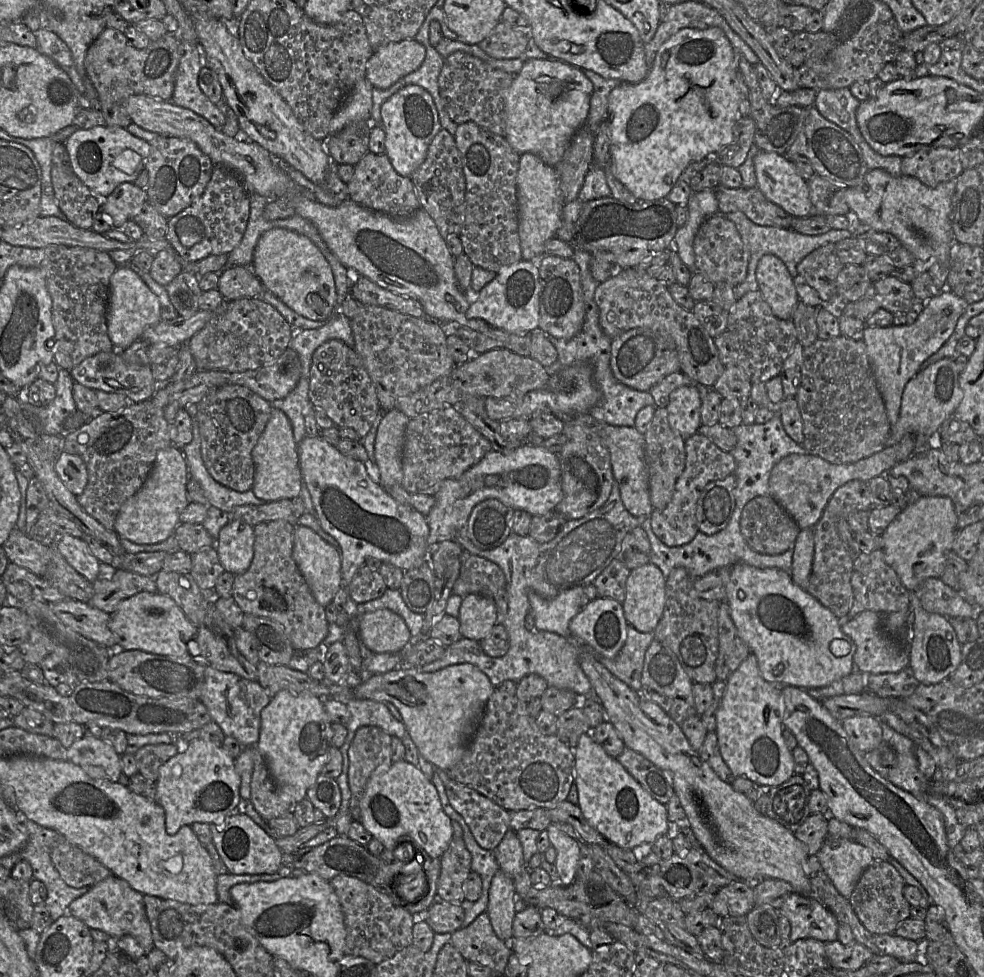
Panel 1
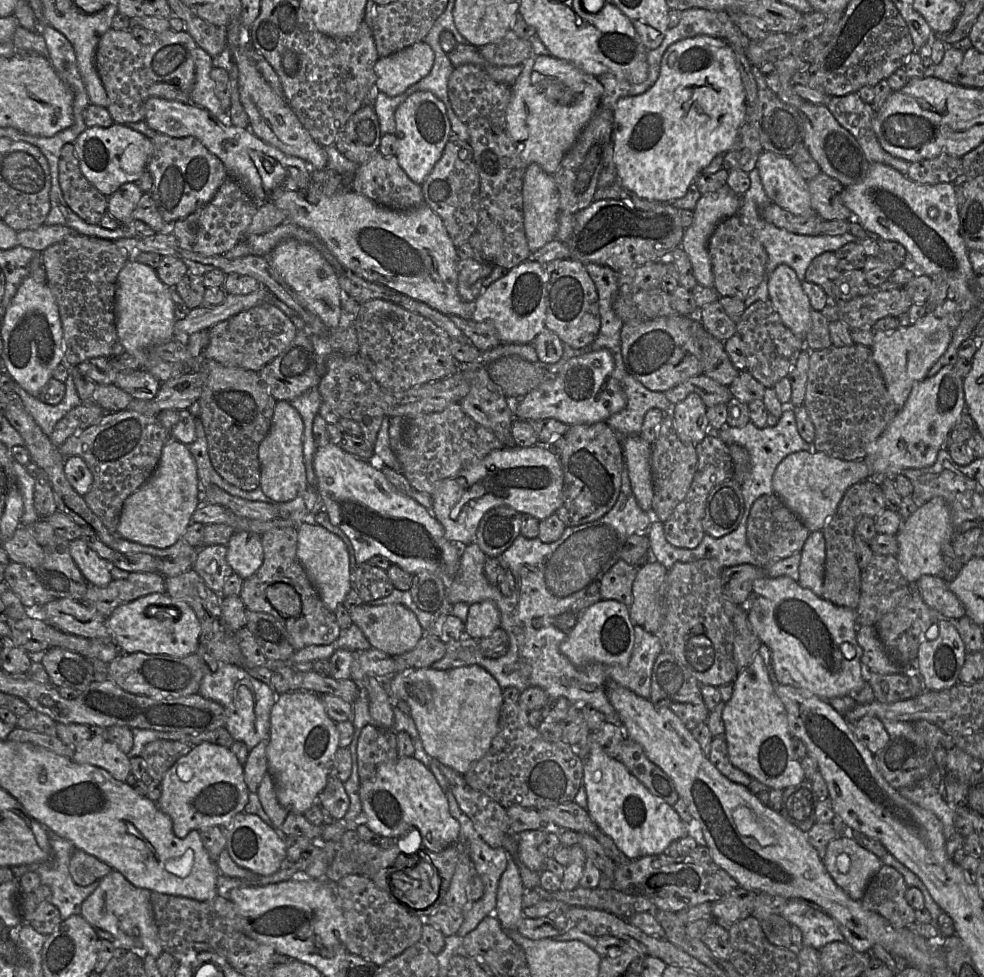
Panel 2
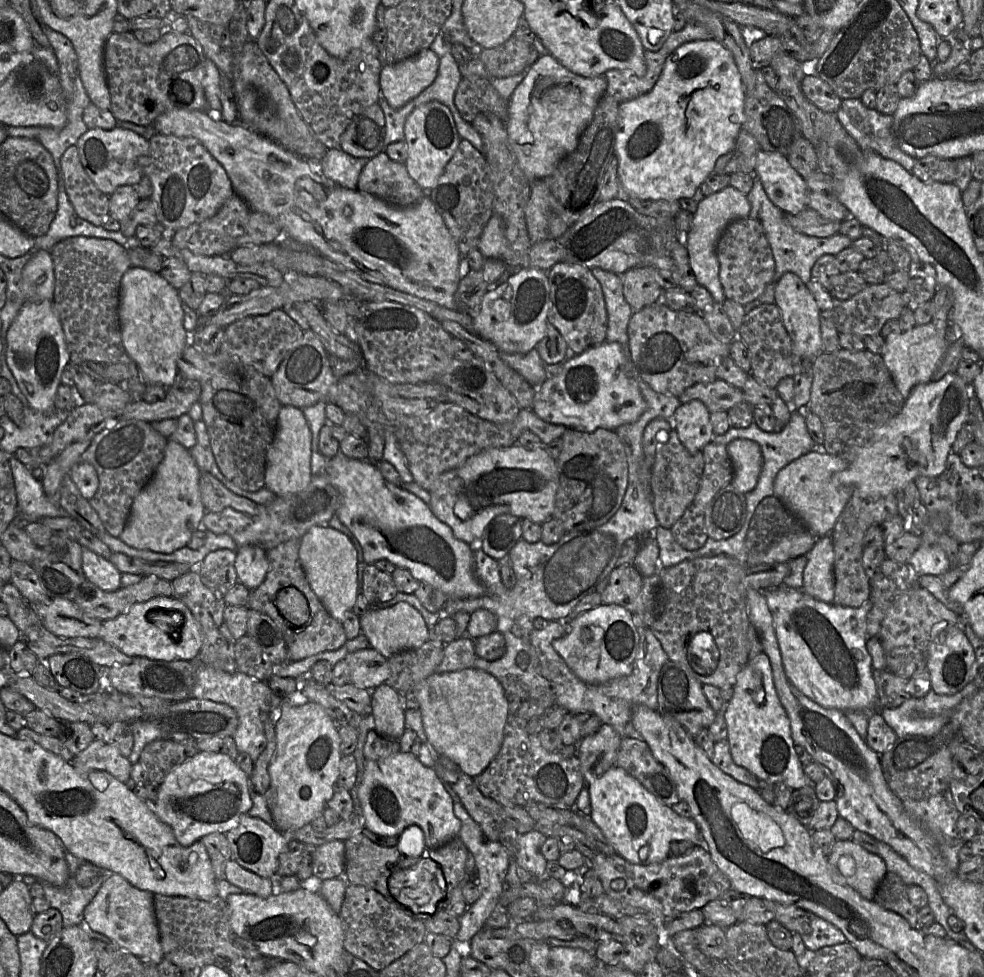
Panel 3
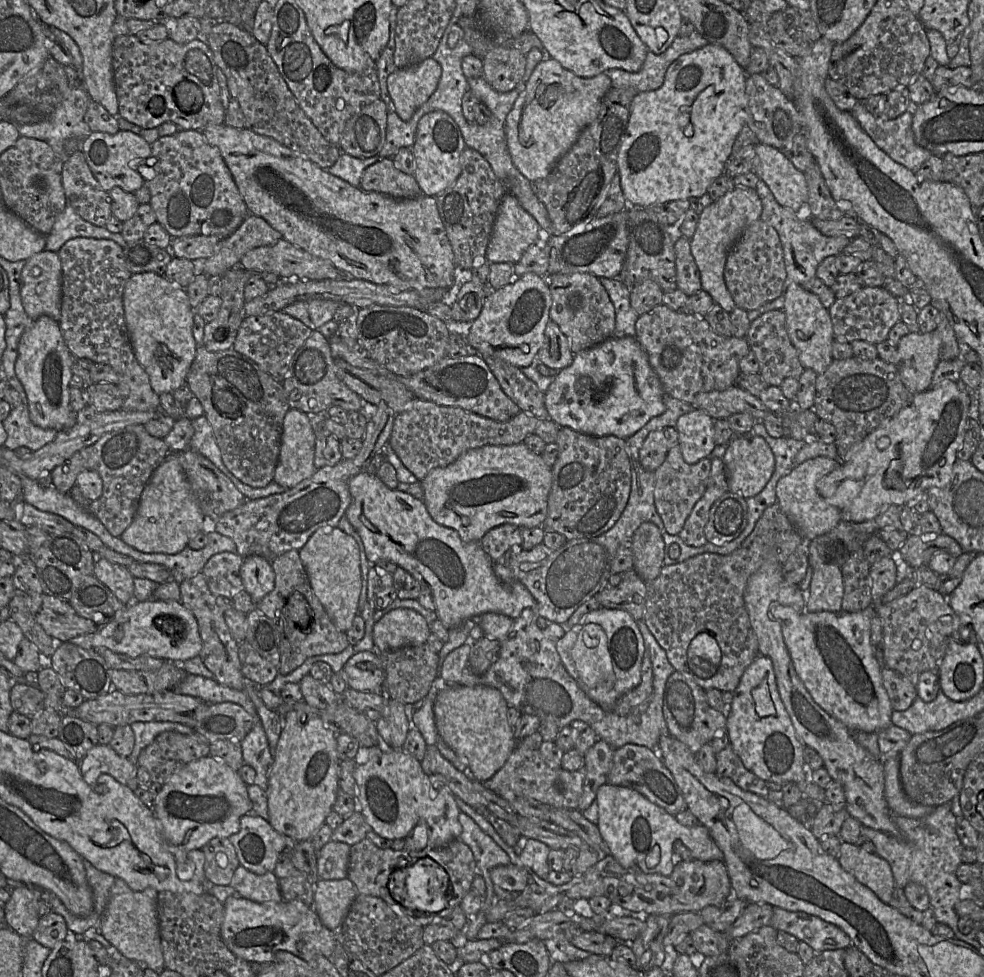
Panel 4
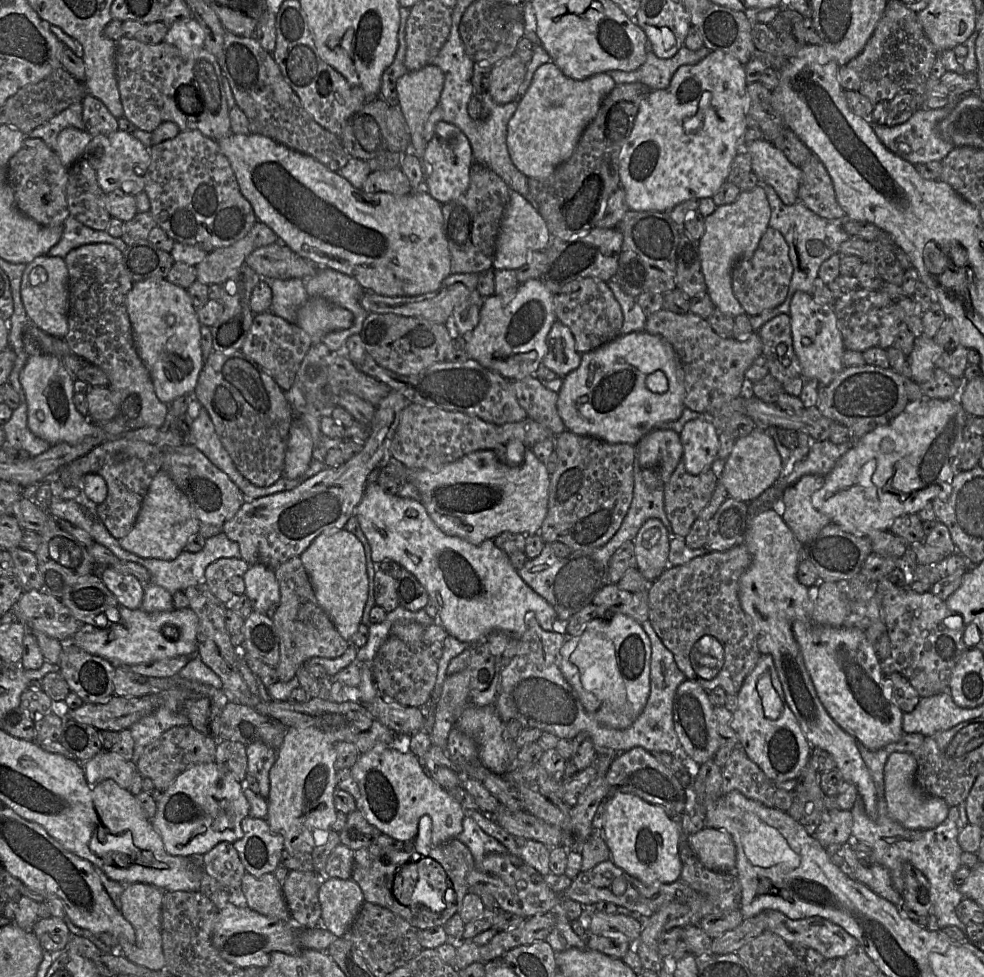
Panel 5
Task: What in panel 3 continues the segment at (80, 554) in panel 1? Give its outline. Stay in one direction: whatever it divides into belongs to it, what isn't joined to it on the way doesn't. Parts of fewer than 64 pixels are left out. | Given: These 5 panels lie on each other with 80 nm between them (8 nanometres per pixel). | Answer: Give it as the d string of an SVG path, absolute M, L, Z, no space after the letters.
M87 548L82 549L82 569L86 580L106 592L122 587L122 573L109 560Z

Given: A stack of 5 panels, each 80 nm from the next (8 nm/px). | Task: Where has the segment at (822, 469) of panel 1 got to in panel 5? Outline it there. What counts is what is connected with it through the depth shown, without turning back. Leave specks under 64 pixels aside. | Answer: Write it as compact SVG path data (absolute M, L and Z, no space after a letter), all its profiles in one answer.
M805 475L781 494L780 514L797 540L805 545L831 520L812 504L812 496L824 484L825 476Z

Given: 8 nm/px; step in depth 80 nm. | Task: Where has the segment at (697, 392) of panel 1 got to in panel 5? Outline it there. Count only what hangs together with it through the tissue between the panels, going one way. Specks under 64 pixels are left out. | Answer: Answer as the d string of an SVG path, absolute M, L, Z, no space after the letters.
M703 419L688 421L680 433L683 461L689 474L699 475L718 458L719 432Z

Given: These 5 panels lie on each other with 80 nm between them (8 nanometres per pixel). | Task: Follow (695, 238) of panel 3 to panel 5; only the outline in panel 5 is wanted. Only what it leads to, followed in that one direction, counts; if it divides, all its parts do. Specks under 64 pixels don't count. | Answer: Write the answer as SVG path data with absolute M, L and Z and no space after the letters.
M757 185L751 190L741 191L733 203L717 206L714 212L705 218L705 231L699 239L699 254L707 287L706 292L715 307L732 317L745 313L744 308L740 305L733 293L732 269L740 258L752 256L758 247L762 235L769 226L770 216L771 209L765 191L761 186Z

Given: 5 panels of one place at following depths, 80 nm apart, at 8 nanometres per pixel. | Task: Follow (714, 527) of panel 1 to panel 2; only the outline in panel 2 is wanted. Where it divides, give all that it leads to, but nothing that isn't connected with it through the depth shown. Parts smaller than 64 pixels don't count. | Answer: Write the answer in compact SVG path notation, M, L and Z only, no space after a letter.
M728 480L715 486L707 496L703 517L703 530L713 538L721 538L733 532L744 512L744 500L740 484Z

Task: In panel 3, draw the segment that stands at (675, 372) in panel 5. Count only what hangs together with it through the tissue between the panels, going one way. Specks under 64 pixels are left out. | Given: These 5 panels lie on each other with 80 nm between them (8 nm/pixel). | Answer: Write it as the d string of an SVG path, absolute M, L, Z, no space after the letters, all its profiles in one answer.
M603 342L572 355L557 375L549 377L536 388L532 411L552 424L585 432L598 428L615 430L637 421L647 407L629 356L616 342Z

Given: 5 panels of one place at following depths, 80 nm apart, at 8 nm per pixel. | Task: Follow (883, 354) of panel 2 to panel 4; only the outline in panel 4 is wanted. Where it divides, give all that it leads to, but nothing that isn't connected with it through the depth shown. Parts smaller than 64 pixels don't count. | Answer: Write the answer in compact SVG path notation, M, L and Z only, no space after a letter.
M936 330L909 333L896 345L900 378L912 394L930 388L934 371L941 360L941 340Z

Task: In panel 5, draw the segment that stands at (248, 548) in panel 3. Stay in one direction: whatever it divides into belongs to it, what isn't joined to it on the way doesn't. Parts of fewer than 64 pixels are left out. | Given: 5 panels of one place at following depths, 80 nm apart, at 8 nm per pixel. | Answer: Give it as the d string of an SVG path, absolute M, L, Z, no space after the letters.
M251 565L244 575L245 594L249 598L253 610L267 614L270 608L280 602L279 582L274 570L264 565Z

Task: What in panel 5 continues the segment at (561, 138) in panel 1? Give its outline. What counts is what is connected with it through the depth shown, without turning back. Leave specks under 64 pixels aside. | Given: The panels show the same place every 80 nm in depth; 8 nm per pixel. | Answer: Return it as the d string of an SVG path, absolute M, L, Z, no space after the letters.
M553 61L541 65L508 123L507 147L515 167L527 178L544 180L550 177L561 163L571 157L584 129L595 118L603 100L616 85L607 72L575 80L567 77Z

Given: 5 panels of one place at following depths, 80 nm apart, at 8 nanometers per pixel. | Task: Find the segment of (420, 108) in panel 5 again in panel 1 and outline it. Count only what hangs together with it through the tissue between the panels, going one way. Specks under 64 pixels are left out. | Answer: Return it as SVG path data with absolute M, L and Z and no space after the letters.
M414 39L388 43L374 50L366 65L366 78L373 87L387 89L417 70L425 56L425 47Z

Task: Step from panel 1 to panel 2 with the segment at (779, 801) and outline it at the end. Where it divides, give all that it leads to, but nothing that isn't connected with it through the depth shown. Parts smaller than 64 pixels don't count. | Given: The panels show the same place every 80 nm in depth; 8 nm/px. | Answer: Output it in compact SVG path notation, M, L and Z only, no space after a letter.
M804 780L783 789L779 813L806 833L816 823L815 810L818 799L809 780Z

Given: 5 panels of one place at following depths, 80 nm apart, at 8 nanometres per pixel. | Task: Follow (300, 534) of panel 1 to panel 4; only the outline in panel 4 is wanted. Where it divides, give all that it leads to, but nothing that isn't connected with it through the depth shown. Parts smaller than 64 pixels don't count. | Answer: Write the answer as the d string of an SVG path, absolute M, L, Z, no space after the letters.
M323 527L316 530L298 552L315 596L334 625L346 633L359 614L362 572L358 544L338 528Z

